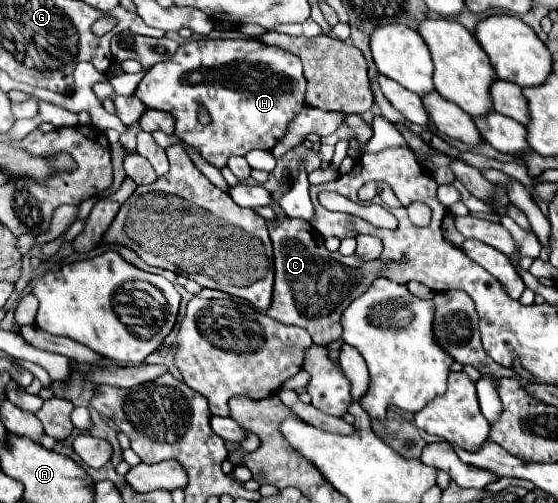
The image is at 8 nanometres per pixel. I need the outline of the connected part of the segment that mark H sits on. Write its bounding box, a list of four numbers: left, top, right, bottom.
[136,38,306,168]

